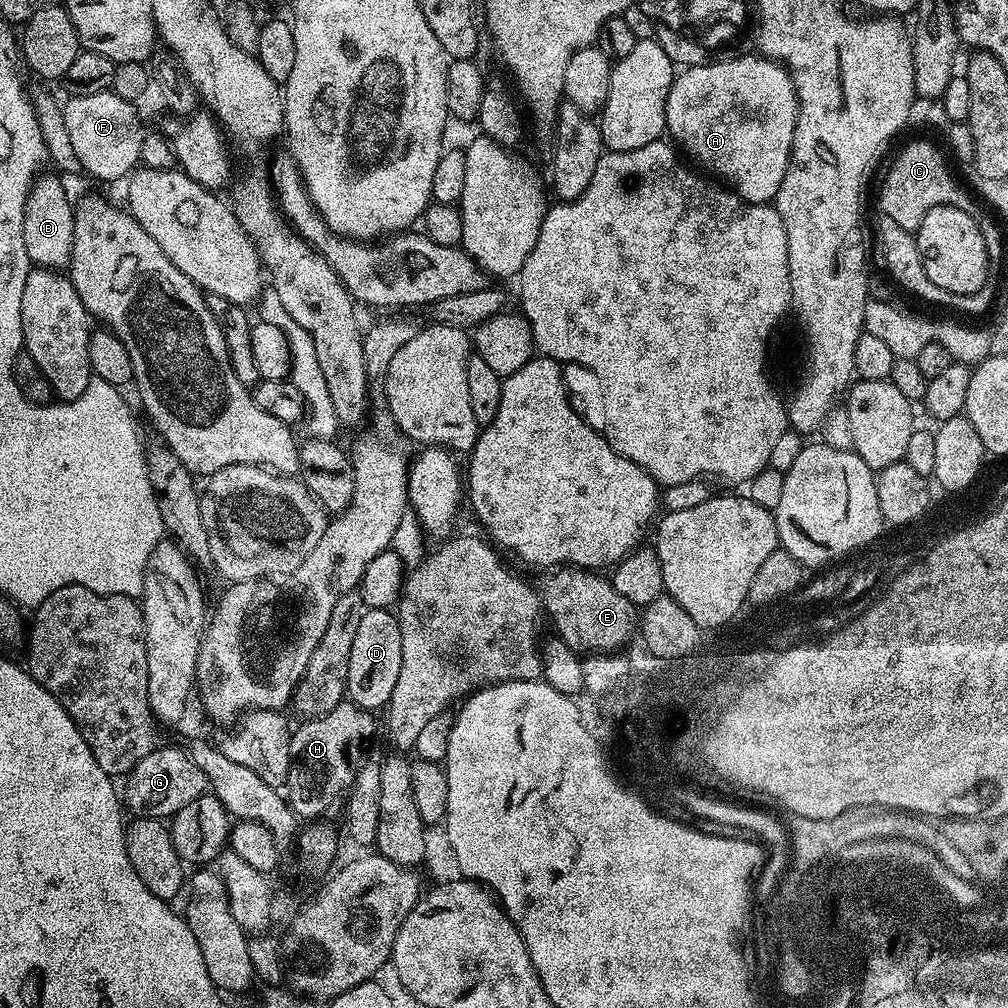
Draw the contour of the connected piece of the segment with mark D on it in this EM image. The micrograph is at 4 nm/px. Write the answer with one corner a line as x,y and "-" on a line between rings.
387,608
367,609
350,651
347,699
359,708
383,709
394,694
398,670
402,670
402,630
397,613

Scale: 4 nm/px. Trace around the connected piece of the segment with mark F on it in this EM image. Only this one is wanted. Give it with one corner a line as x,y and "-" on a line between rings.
114,91
67,97
63,121
81,169
92,177
110,182
125,179
140,161
143,139
148,131
133,101
120,98

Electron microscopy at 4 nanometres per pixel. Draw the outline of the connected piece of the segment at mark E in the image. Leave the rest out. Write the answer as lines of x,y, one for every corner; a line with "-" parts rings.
564,566
553,576
548,576
544,580
544,585
539,585
538,591
542,601
543,611
546,616
552,619
552,624
556,627
555,635
566,642
572,651
577,654
584,652
598,652
597,654
612,654
617,651
619,644
627,642
638,628
638,608
637,605
630,603
618,590
614,590
611,579
604,580
599,571
585,570
575,566

